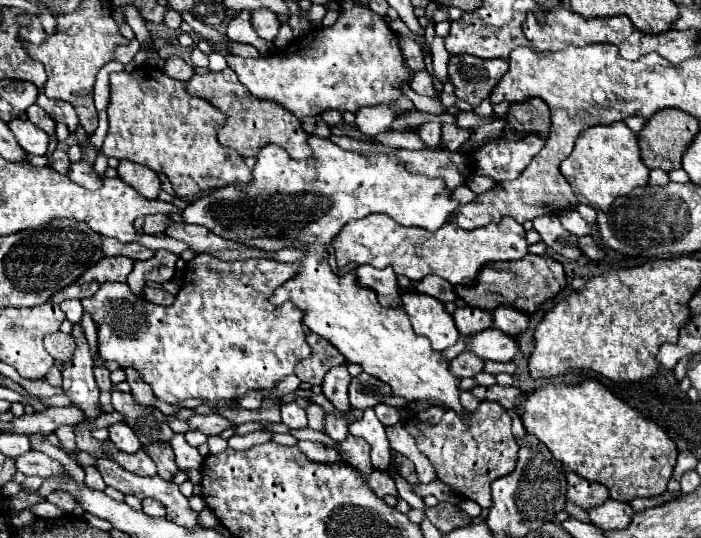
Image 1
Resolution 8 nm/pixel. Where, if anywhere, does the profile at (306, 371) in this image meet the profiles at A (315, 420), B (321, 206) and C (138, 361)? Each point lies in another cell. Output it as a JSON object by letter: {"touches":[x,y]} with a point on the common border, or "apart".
{"A":"apart","B":{"touches":[331,344]},"C":{"touches":[305,357]}}

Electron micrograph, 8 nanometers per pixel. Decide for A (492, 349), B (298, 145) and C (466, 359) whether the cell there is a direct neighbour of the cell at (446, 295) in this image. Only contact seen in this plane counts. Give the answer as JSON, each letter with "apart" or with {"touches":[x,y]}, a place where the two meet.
{"A":"apart","B":"apart","C":"apart"}

